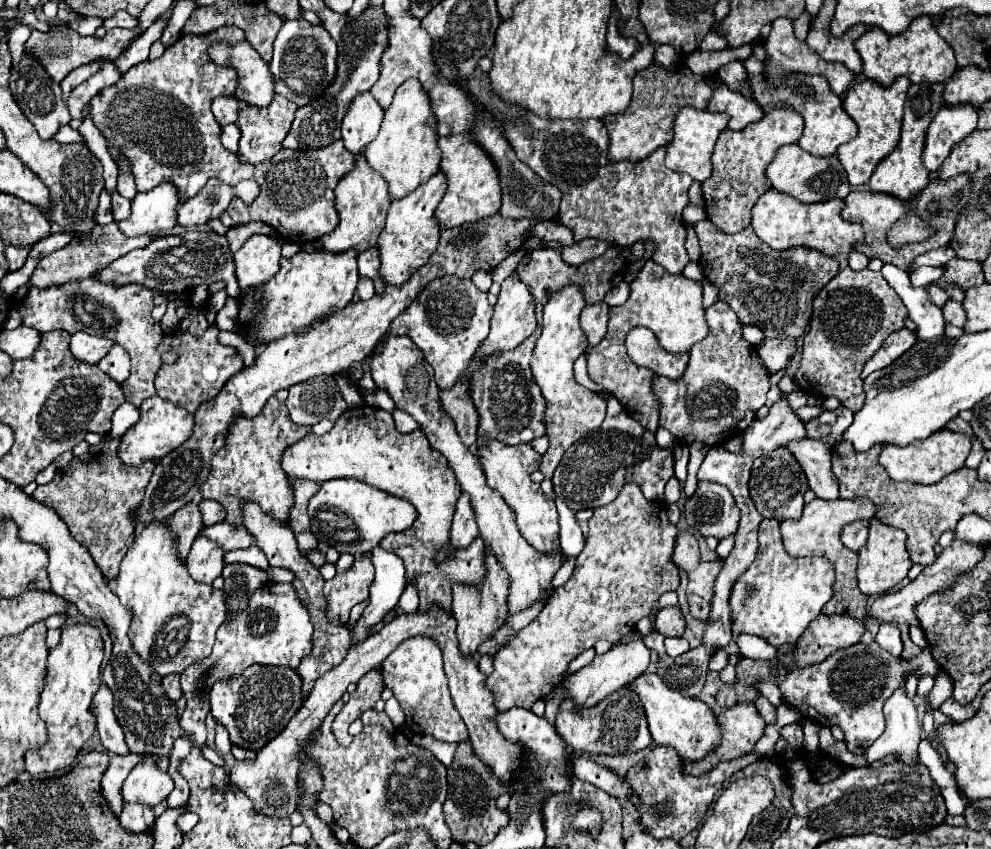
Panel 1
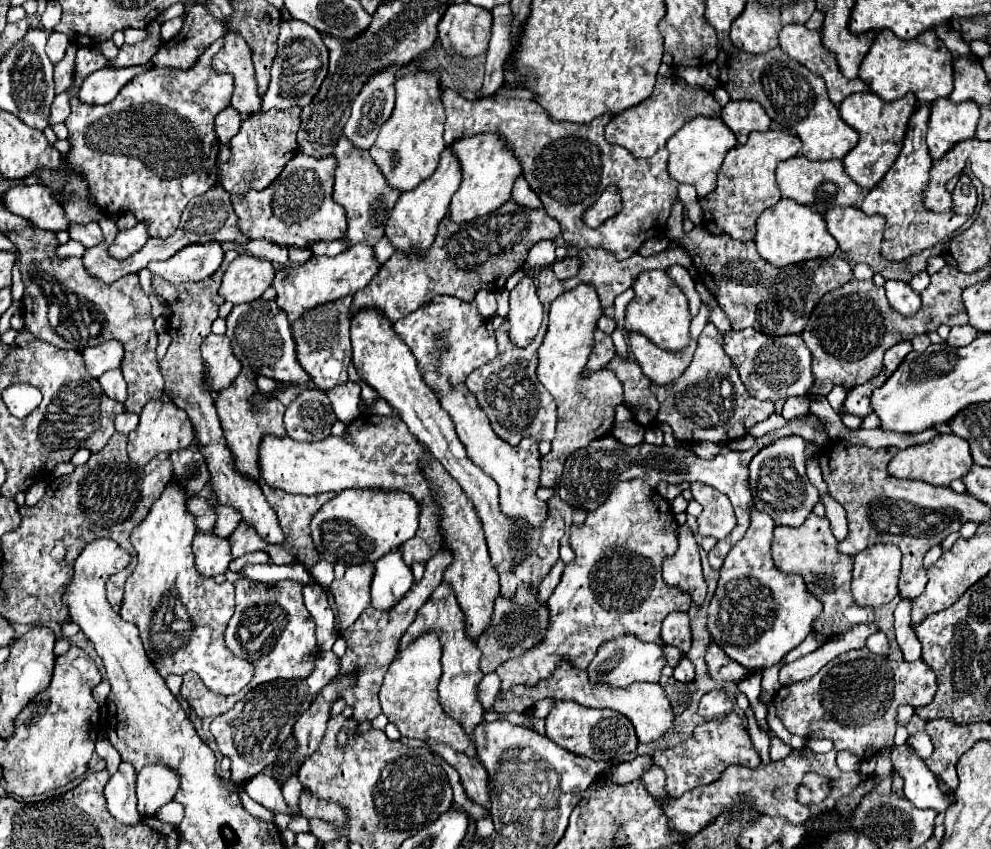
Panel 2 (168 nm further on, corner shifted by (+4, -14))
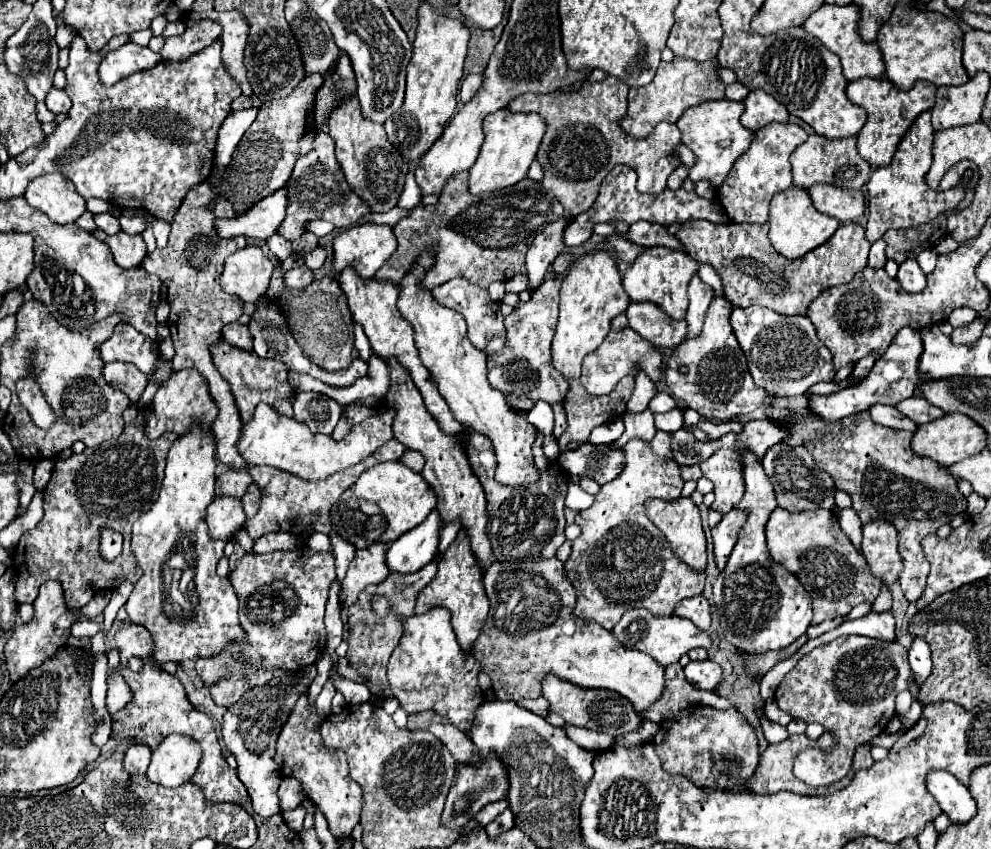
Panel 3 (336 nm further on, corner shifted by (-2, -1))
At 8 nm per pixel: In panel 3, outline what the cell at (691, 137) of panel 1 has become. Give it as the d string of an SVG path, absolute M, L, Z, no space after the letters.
M725 98L707 100L683 112L683 116L677 120L677 126L681 130L681 142L687 144L697 158L693 168L689 170L689 180L697 182L697 178L707 178L715 188L723 184L731 166L751 146L751 140L755 136L755 132L741 126L741 114L743 102L731 102Z

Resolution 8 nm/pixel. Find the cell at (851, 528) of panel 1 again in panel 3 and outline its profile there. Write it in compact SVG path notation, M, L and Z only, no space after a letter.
M811 392L789 398L775 396L765 404L763 414L779 426L789 426L793 430L781 442L789 446L805 446L815 458L815 464L835 480L835 486L851 496L853 510L863 524L883 518L897 528L899 554L903 560L899 584L907 600L917 602L929 576L927 558L921 552L921 538L937 532L939 526L951 522L951 516L967 510L965 498L957 490L957 482L943 466L935 464L931 458L917 456L911 450L911 432L875 424L867 410L841 418L841 422L827 422L815 412L811 414L809 400Z

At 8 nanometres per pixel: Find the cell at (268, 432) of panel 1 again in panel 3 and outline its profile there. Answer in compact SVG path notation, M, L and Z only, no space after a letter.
M219 340L209 350L213 354L215 366L219 368L223 378L231 384L231 390L233 390L233 396L235 396L235 402L237 402L237 408L239 408L239 414L241 414L243 422L247 422L247 418L251 418L251 414L253 414L253 410L255 410L255 406L259 402L271 404L283 416L293 416L295 390L287 382L289 370L287 370L287 366L283 362L263 360L255 352L239 350L237 346L231 346L225 340Z

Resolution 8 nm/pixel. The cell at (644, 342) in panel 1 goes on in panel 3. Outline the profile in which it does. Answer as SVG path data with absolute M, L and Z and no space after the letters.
M631 302L625 310L629 326L657 348L671 348L685 342L687 322L671 320L653 302Z

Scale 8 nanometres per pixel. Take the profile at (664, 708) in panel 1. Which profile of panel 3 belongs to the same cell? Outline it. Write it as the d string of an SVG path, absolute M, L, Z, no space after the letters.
M557 558L537 560L537 562L535 562L535 560L529 560L529 562L515 562L515 564L513 564L513 562L493 562L493 564L485 570L483 582L485 582L487 598L489 598L489 614L487 614L487 620L485 620L485 626L483 626L479 638L477 638L477 640L473 642L473 646L471 646L471 654L481 662L481 670L483 670L485 674L489 674L489 678L491 678L491 682L493 682L493 692L495 692L495 696L497 696L499 700L513 700L513 702L519 702L519 698L539 698L539 696L541 696L541 680L543 680L543 676L549 674L549 672L553 672L553 674L557 674L559 678L569 680L569 682L573 682L573 684L577 684L577 686L583 686L583 688L607 688L607 690L613 690L613 692L625 696L625 698L633 704L633 708L635 708L637 712L643 712L645 708L649 708L649 706L661 696L661 692L663 692L663 666L661 666L661 664L657 664L651 656L647 656L647 654L643 654L643 652L639 652L639 650L633 650L633 648L623 646L623 642L619 642L619 640L615 638L615 634L603 630L597 622L587 622L587 620L581 620L581 618L577 618L577 616L573 614L573 608L575 608L575 602L577 602L577 592L575 592L573 582L571 582L571 580L567 578L567 574L565 574L565 562L561 562L561 560L557 560Z

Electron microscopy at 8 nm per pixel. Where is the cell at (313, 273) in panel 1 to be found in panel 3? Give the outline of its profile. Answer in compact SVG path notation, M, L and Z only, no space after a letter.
M359 224L343 230L335 242L335 270L353 266L361 278L371 278L397 250L393 228L387 224Z

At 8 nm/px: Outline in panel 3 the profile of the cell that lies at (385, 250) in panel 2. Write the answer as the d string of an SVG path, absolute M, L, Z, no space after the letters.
M409 172L407 180L405 180L405 188L403 188L401 198L399 198L399 206L401 208L413 208L419 202L421 202L421 188L415 182L415 176Z

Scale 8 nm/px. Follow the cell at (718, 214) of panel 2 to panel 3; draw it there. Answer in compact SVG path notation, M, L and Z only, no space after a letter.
M771 124L763 130L755 132L755 138L749 150L737 158L731 172L727 174L721 188L717 188L717 200L725 208L727 216L733 222L749 222L749 224L765 224L769 216L769 202L773 194L787 190L791 186L791 152L807 140L807 132L797 124Z

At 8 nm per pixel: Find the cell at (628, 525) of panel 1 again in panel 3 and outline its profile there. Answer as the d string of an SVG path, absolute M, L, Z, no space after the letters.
M657 430L651 442L629 440L623 448L627 466L619 478L601 486L591 508L577 514L581 536L573 542L567 576L577 588L575 616L599 622L611 630L625 610L643 606L659 616L671 616L677 602L697 596L705 586L705 572L693 570L675 558L663 532L645 518L643 502L651 496L675 500L681 496L683 478L671 452L671 434Z

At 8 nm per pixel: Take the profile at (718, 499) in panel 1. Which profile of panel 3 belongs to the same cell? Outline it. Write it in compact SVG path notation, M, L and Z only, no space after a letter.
M721 448L699 466L703 470L703 476L715 484L715 502L711 508L723 514L731 512L745 492L743 464L739 454L731 448Z

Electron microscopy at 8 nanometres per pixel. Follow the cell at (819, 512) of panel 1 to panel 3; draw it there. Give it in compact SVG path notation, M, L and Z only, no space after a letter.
M775 508L765 526L767 548L771 558L785 570L795 574L813 600L813 626L827 618L845 616L861 602L873 602L881 582L867 568L865 558L851 546L843 534L837 516L831 510L813 510L793 514L785 508Z

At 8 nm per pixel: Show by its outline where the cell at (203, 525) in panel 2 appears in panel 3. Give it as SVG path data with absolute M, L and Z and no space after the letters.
M229 468L227 472L223 472L217 478L215 494L217 496L243 496L251 482L253 482L253 478L249 474L249 468L241 468L241 470Z

